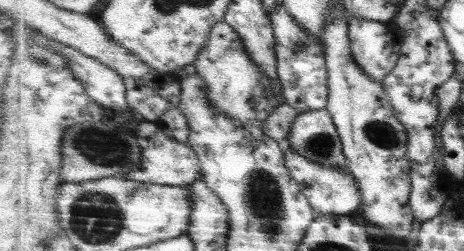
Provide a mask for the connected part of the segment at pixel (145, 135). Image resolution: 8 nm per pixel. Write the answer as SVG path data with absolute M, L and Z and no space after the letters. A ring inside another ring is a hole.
M140 120L135 128L144 148L144 163L141 167L134 167L133 171L124 178L178 186L188 186L194 184L196 180L204 180L200 157L190 143L184 144L175 138L170 138L170 135L163 131L162 126L155 122Z

